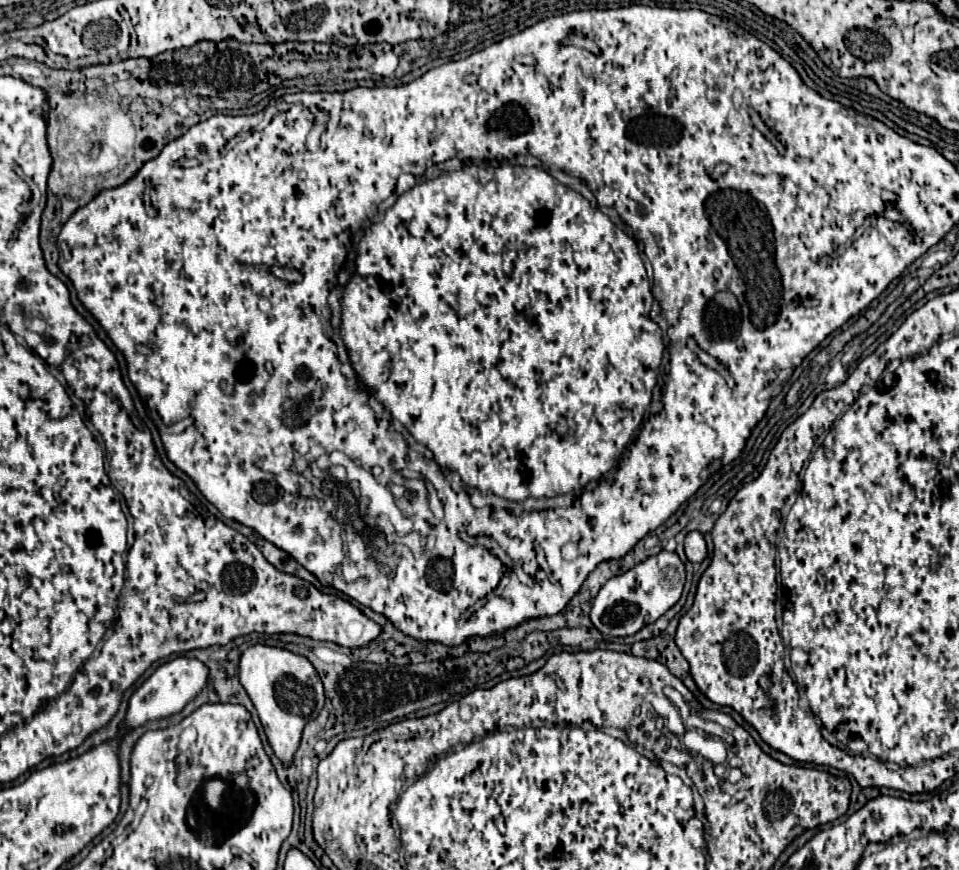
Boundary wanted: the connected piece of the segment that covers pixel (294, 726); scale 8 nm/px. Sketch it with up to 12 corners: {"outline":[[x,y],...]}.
{"outline":[[254,644],[240,682],[272,750],[290,764],[326,700],[316,668]]}

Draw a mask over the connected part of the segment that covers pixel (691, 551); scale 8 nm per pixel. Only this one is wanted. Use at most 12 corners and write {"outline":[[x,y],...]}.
{"outline":[[690,532],[684,550],[690,562],[706,558],[706,542],[700,532]]}

